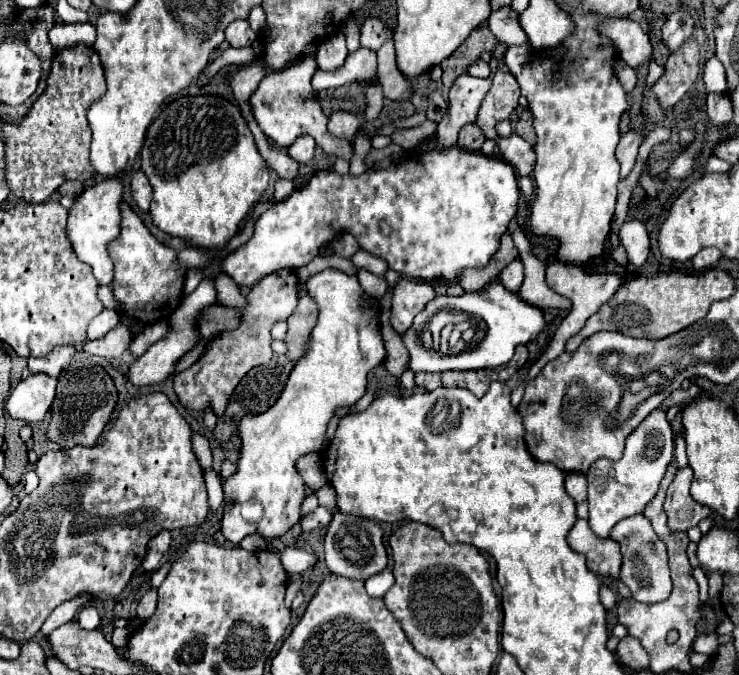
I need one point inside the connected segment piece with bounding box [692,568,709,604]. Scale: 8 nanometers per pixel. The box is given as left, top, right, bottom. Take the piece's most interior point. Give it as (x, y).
(701, 578)

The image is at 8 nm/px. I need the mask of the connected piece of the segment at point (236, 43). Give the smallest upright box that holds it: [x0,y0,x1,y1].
[226,20,256,48]

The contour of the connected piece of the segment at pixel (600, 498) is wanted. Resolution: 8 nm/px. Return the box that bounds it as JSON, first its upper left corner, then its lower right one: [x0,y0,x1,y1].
[586,408,674,538]

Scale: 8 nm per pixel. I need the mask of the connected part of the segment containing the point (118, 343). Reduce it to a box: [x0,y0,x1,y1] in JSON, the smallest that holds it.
[84,324,134,358]

